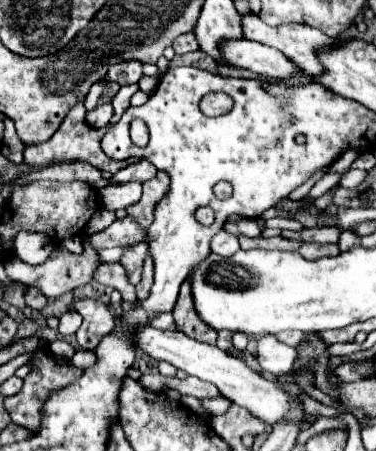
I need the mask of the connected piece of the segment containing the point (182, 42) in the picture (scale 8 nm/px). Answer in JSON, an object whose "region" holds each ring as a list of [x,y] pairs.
{"region":[[[184,33],[184,35],[180,35],[180,37],[174,41],[172,47],[174,47],[176,55],[182,55],[182,53],[188,53],[188,51],[196,51],[200,45],[198,45],[194,33]]]}

